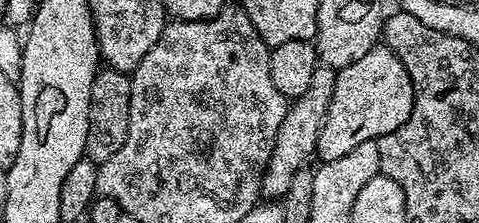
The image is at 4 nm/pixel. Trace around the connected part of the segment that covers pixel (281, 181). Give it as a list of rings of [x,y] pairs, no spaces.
[[[319,64],[316,72],[312,72],[312,80],[308,83],[304,96],[293,99],[287,105],[286,115],[280,124],[280,132],[276,132],[272,156],[262,177],[263,199],[281,200],[287,197],[293,191],[290,189],[293,188],[298,173],[309,164],[310,157],[315,157],[320,140],[320,128],[326,119],[328,104],[332,104],[332,92],[336,92],[337,75],[338,71],[333,66]]]

